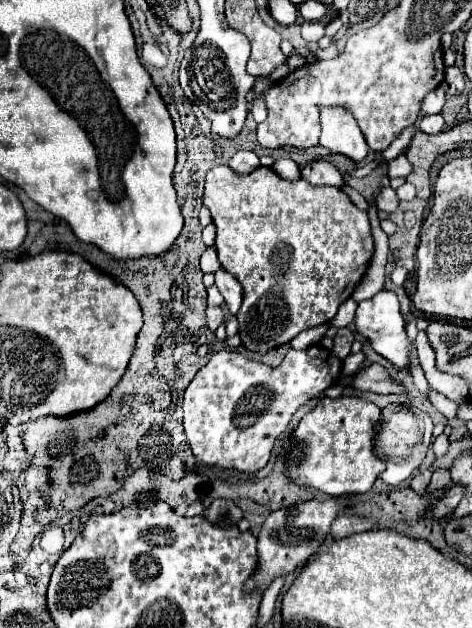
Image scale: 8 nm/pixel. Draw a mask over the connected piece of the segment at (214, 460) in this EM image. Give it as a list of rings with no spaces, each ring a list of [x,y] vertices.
[[[313,345],[303,351],[289,351],[279,367],[261,365],[237,351],[217,351],[205,367],[199,369],[195,379],[185,389],[183,401],[183,427],[187,441],[195,459],[203,465],[221,467],[221,469],[235,469],[241,473],[255,473],[263,469],[271,457],[273,445],[277,437],[287,429],[295,411],[305,405],[309,399],[321,395],[327,387],[331,387],[341,373],[341,359],[319,345]]]

